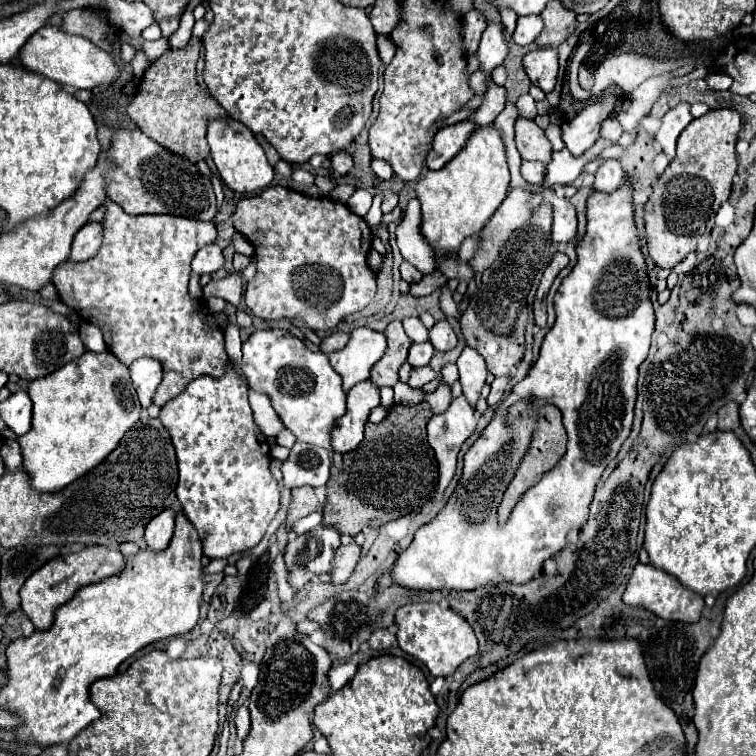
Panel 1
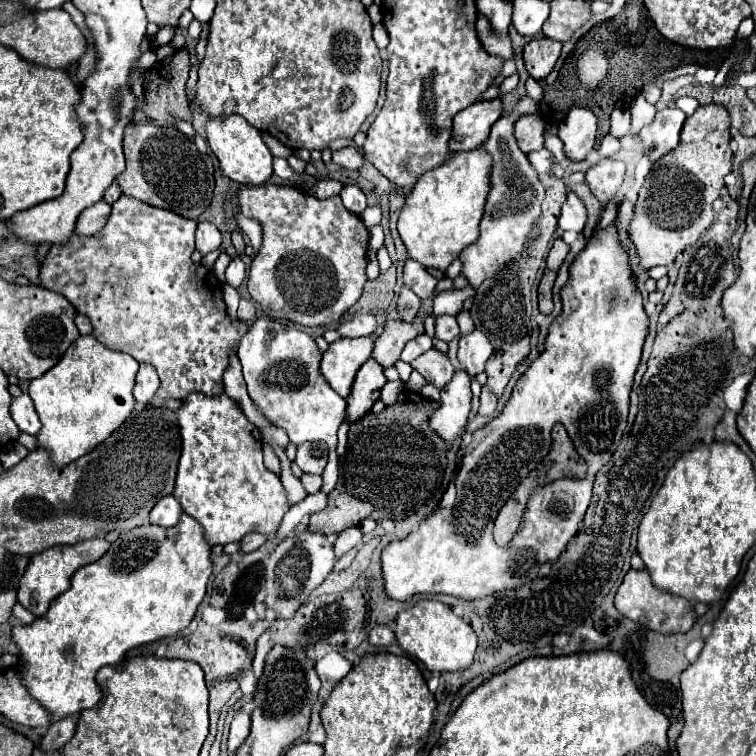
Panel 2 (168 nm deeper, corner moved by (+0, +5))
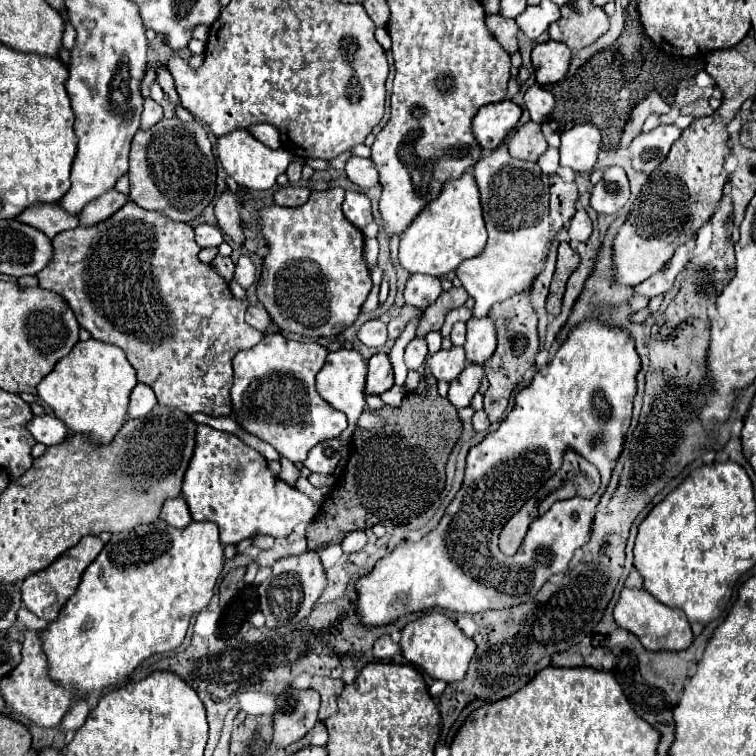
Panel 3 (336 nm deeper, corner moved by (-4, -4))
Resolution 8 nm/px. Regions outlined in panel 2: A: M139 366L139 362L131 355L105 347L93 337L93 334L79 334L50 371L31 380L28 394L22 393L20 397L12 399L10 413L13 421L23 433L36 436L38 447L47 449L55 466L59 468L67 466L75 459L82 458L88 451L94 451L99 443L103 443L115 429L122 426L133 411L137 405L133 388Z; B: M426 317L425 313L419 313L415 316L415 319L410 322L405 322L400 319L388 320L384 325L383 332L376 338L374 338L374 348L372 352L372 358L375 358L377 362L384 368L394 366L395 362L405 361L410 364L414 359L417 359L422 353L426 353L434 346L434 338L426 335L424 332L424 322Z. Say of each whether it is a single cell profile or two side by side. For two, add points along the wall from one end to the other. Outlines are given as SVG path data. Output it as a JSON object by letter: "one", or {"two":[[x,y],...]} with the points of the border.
{"A":{"two":[[28,394],[41,423],[36,436]]},"B":{"two":[[424,332],[412,338],[402,348],[399,356],[400,359]]}}

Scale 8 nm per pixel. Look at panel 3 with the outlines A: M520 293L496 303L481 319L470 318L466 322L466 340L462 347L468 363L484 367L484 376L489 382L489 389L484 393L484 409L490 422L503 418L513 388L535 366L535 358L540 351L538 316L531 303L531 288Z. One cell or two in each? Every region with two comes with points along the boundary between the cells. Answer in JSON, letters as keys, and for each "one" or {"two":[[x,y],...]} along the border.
{"A":{"two":[[488,314],[494,324],[496,341],[494,351],[484,362],[484,366]]}}

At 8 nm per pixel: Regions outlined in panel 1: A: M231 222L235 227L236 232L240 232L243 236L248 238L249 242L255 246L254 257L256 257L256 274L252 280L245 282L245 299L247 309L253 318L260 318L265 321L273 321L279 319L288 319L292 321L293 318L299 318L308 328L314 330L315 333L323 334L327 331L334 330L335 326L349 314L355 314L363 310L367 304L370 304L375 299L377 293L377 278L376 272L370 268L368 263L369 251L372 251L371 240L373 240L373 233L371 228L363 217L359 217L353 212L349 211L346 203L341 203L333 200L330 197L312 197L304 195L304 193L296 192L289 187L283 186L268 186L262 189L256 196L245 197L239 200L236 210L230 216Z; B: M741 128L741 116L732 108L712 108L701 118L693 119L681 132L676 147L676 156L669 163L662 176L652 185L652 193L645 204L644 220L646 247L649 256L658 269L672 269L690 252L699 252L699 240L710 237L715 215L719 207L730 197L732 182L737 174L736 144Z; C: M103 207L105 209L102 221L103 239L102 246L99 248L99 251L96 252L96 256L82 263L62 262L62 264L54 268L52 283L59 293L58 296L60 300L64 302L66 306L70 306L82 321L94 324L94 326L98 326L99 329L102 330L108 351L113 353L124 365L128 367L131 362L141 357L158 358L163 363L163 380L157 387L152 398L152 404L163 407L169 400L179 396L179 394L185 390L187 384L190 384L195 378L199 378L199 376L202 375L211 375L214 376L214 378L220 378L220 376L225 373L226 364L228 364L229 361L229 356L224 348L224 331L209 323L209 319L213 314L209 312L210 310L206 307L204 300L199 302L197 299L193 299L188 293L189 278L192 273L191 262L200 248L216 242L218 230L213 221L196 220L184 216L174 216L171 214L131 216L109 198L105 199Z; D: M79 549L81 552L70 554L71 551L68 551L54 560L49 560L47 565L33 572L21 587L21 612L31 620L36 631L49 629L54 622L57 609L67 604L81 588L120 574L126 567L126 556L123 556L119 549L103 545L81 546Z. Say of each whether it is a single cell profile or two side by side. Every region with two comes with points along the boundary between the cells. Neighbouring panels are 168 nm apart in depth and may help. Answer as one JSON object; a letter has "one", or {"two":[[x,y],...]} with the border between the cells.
{"A":"one","B":"one","C":"one","D":"one"}

